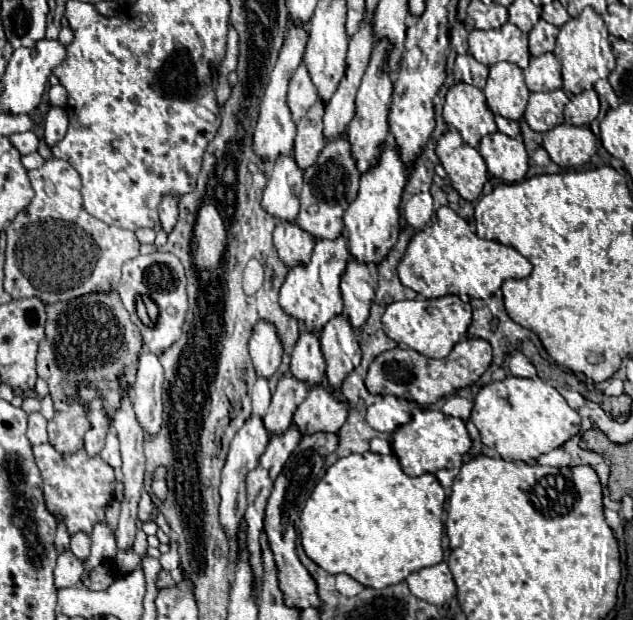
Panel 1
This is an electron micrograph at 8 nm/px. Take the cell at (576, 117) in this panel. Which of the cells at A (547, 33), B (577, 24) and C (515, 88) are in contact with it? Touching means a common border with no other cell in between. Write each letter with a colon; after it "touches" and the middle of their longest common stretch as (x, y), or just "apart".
A: apart
B: touches (581, 91)
C: apart

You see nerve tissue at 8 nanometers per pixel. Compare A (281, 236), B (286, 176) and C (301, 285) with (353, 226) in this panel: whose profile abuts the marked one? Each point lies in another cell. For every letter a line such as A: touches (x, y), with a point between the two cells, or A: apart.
A: apart
B: apart
C: touches (347, 244)

